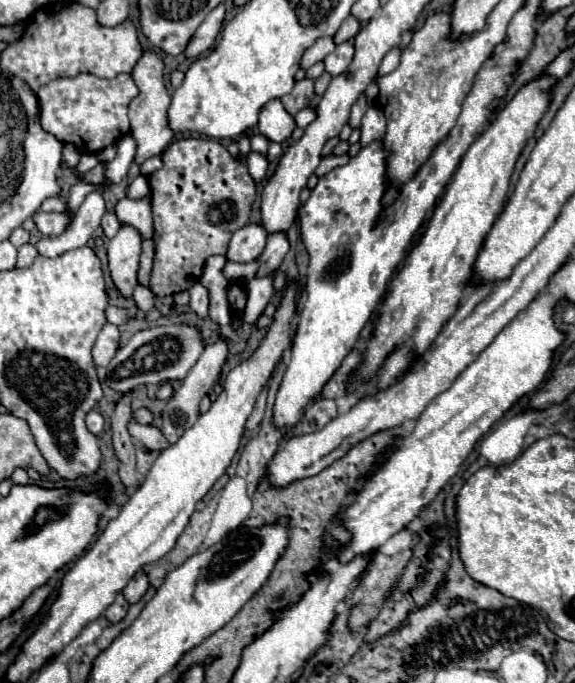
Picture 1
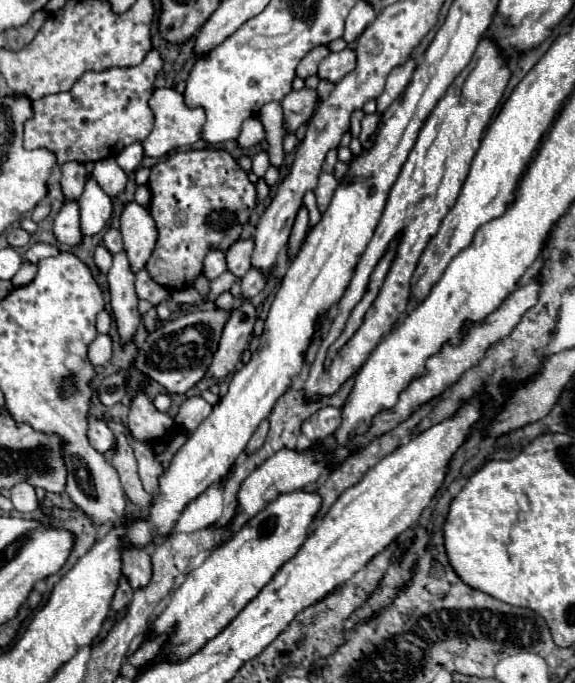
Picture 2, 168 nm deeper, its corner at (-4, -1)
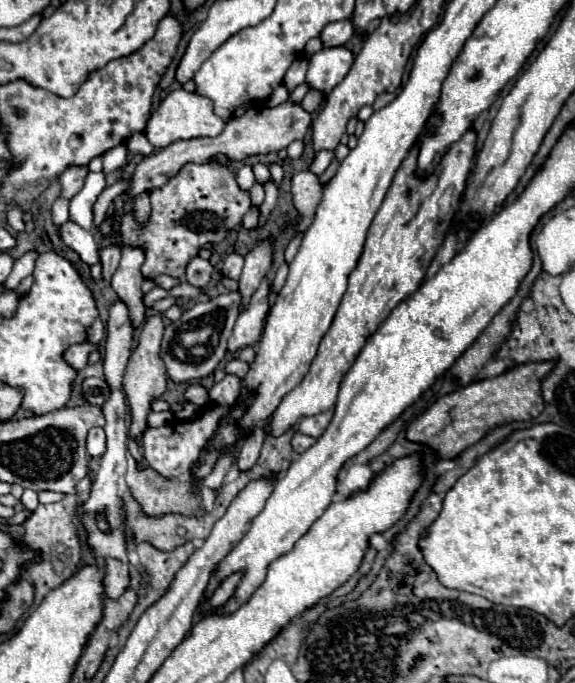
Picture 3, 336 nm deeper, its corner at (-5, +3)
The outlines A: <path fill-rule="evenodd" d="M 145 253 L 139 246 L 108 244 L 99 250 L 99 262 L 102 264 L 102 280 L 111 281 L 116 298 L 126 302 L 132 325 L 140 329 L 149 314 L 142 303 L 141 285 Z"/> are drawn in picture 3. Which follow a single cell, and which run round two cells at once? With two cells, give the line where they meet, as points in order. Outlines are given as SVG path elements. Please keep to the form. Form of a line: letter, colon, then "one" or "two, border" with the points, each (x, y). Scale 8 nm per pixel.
A: two, border (121, 245), (119, 262), (111, 275), (111, 280)

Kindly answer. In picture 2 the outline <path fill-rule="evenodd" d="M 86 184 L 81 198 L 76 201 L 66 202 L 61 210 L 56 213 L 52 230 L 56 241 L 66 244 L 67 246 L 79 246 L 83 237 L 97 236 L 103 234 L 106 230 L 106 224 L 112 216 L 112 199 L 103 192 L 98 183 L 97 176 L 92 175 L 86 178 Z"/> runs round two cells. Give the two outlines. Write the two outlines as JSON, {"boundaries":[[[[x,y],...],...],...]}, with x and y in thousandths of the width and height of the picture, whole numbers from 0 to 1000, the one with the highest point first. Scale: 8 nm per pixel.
{"boundaries":[[[[169,258],[150,261],[150,269],[137,300],[141,340],[148,347],[179,343],[195,316],[195,291],[179,281]]],[[[132,294],[111,297],[111,302],[94,318],[90,337],[103,356],[127,362],[141,357],[146,343],[141,340],[137,300]]]]}

